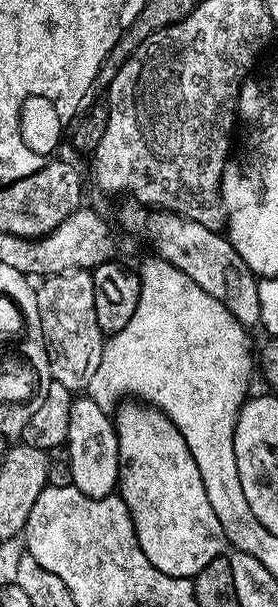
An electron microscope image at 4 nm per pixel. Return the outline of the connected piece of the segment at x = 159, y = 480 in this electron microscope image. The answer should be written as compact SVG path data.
M139 400L124 401L114 411L113 421L119 445L117 494L129 508L141 552L145 552L149 564L165 572L165 576L194 579L205 564L213 564L213 560L224 557L229 543L221 528L221 520L217 520L217 512L213 512L213 504L209 504L205 480L201 480L197 460L193 460L193 452L189 452L185 436L181 436L173 420L164 416L156 406Z

